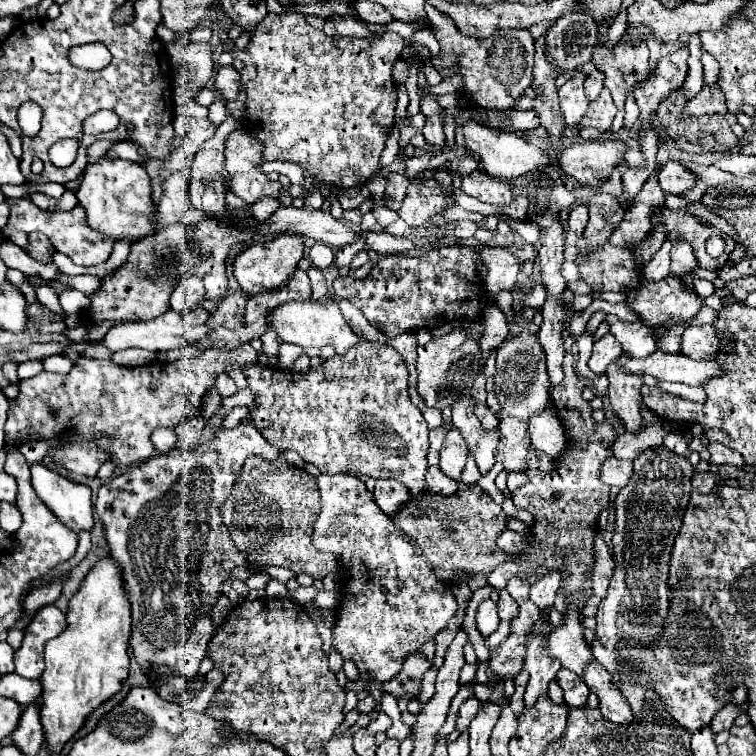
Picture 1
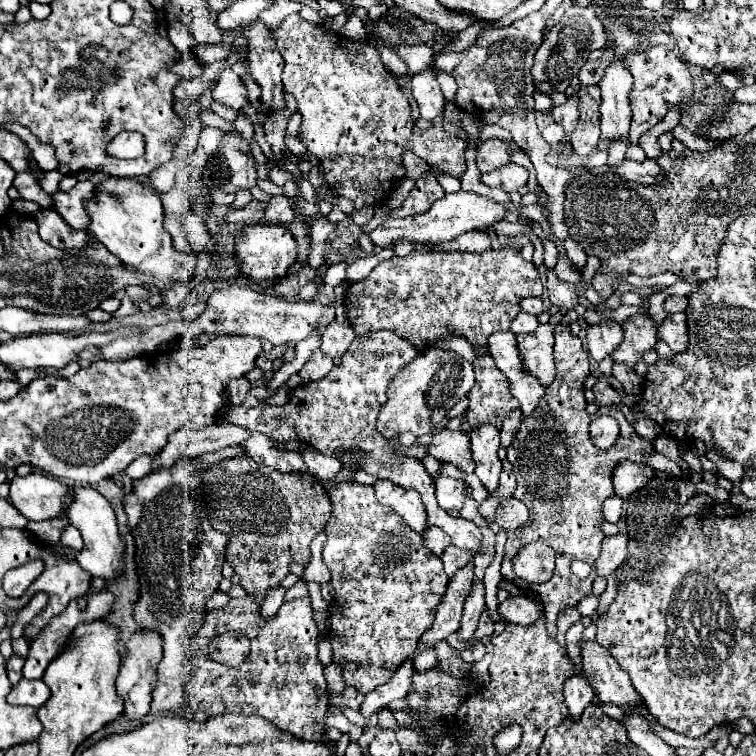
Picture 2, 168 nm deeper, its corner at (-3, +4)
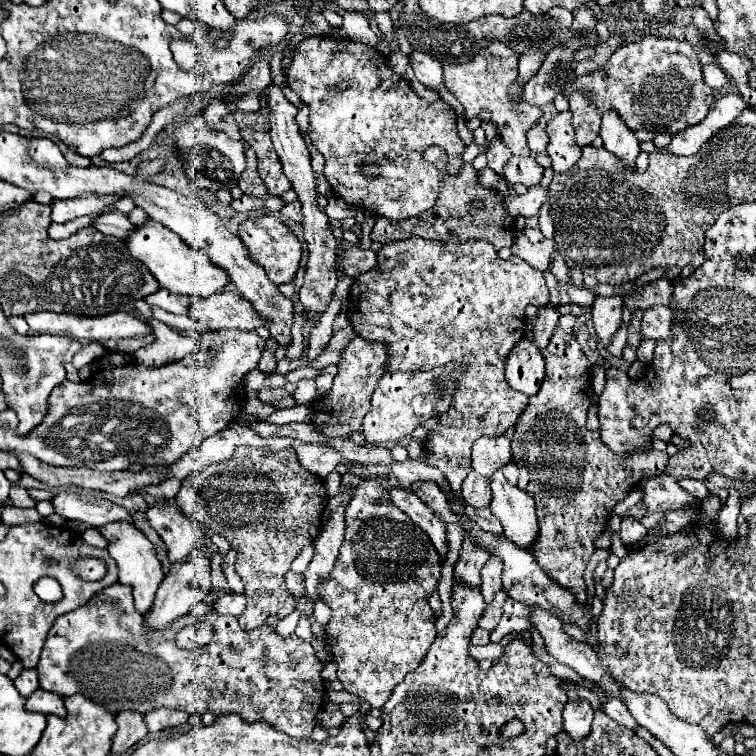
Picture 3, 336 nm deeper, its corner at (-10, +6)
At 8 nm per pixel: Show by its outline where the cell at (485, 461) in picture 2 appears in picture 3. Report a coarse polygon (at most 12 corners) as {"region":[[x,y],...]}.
{"region":[[490,476],[492,514],[528,548],[538,536],[534,498]]}

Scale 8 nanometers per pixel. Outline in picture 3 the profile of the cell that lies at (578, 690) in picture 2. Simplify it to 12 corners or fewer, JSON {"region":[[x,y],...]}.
{"region":[[584,700],[564,706],[564,730],[574,740],[590,732],[594,708]]}

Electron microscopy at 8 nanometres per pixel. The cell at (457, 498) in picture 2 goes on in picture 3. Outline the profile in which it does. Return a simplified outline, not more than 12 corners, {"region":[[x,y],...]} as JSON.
{"region":[[470,472],[462,498],[474,508],[490,506],[488,476]]}

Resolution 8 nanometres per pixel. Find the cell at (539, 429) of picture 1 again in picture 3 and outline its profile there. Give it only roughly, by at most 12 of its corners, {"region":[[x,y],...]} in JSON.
{"region":[[522,338],[508,354],[506,380],[534,396],[544,380],[544,356]]}

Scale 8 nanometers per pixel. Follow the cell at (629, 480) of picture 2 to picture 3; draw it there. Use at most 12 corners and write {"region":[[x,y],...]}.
{"region":[[666,472],[640,482],[650,512],[698,506],[676,478]]}

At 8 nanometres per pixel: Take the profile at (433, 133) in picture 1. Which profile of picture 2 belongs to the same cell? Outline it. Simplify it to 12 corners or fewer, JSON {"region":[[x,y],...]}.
{"region":[[431,68],[411,78],[411,92],[423,118],[443,112],[441,94]]}

